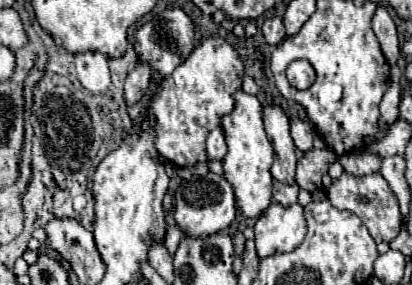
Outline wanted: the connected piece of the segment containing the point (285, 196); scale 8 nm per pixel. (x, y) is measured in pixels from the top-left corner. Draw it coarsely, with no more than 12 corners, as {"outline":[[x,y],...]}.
{"outline":[[274,182],[272,198],[282,206],[298,200],[300,186]]}

